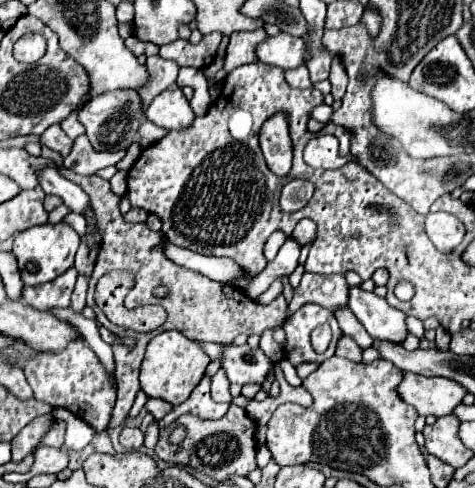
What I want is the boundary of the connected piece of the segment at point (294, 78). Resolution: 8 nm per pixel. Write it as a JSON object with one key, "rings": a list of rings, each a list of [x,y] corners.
{"rings":[[[305,65],[285,71],[285,79],[287,79],[287,83],[289,83],[291,87],[297,87],[297,89],[305,89],[305,87],[311,85],[311,81],[309,81],[309,71],[307,71]]]}

